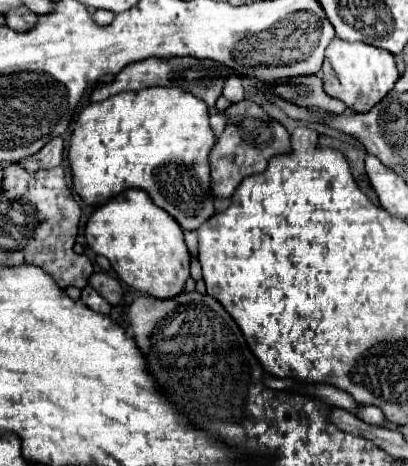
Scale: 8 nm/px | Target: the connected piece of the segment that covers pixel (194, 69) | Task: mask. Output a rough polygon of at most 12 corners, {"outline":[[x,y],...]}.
{"outline":[[194,57],[144,59],[96,87],[90,101],[154,85],[180,87],[214,107],[228,77]]}

